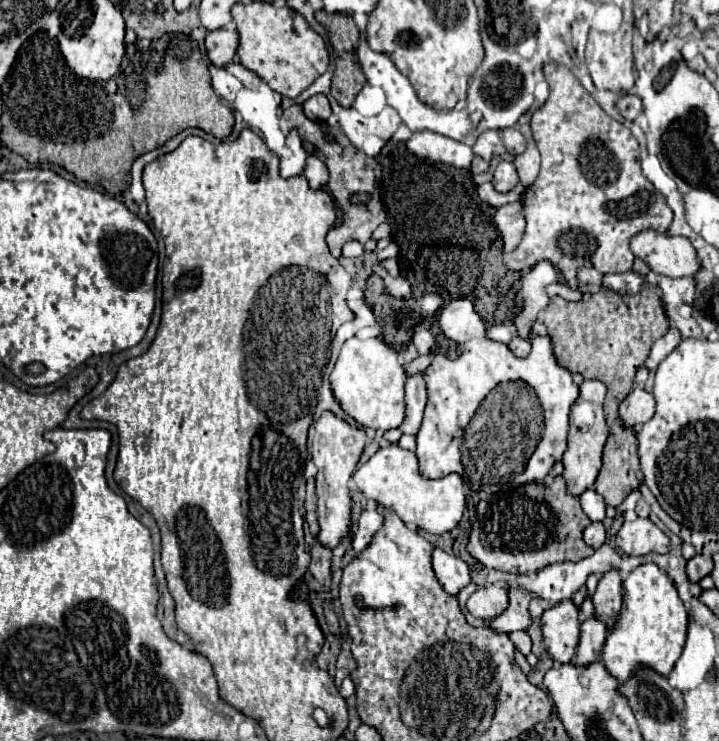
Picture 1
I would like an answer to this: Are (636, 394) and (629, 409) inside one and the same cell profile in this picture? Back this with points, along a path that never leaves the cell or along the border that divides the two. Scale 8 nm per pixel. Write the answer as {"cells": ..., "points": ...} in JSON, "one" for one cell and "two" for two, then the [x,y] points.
{"cells":"one","points":[[634,403]]}

